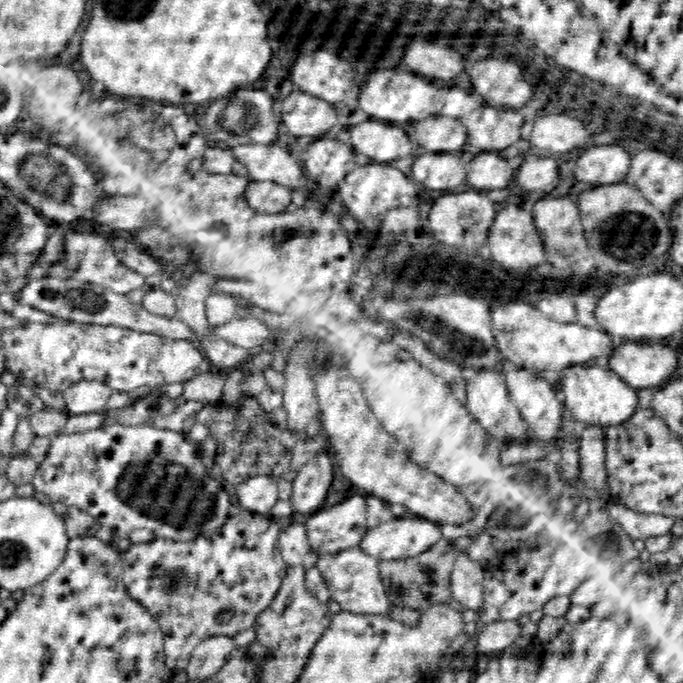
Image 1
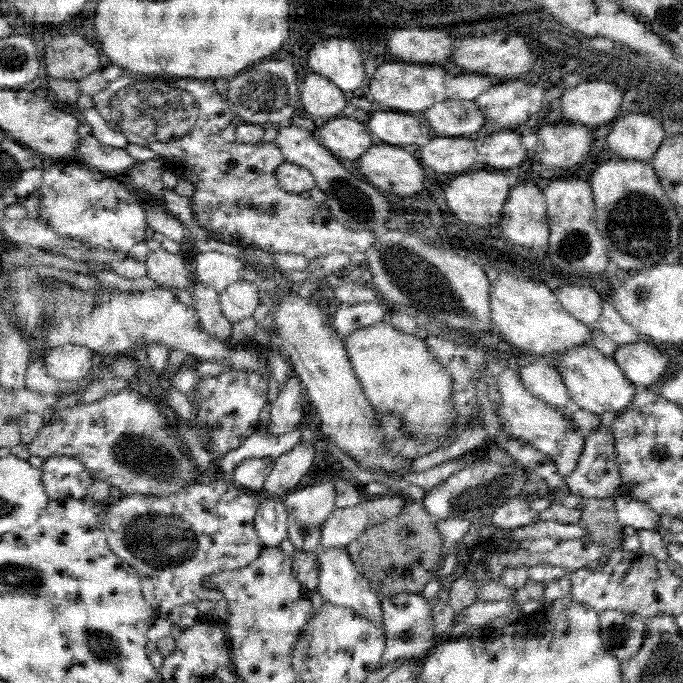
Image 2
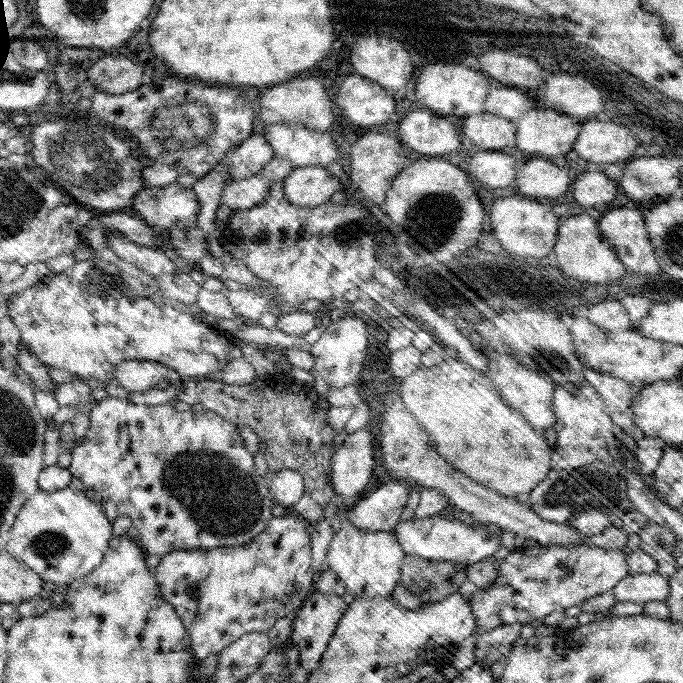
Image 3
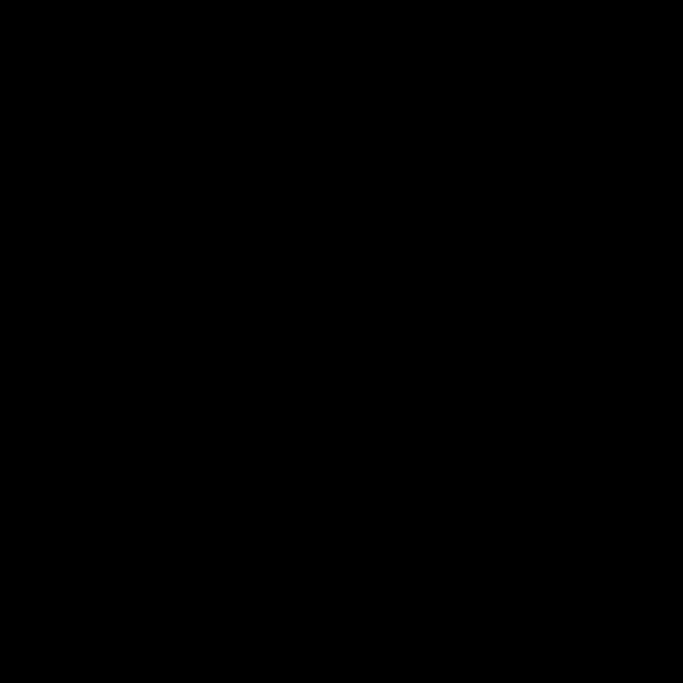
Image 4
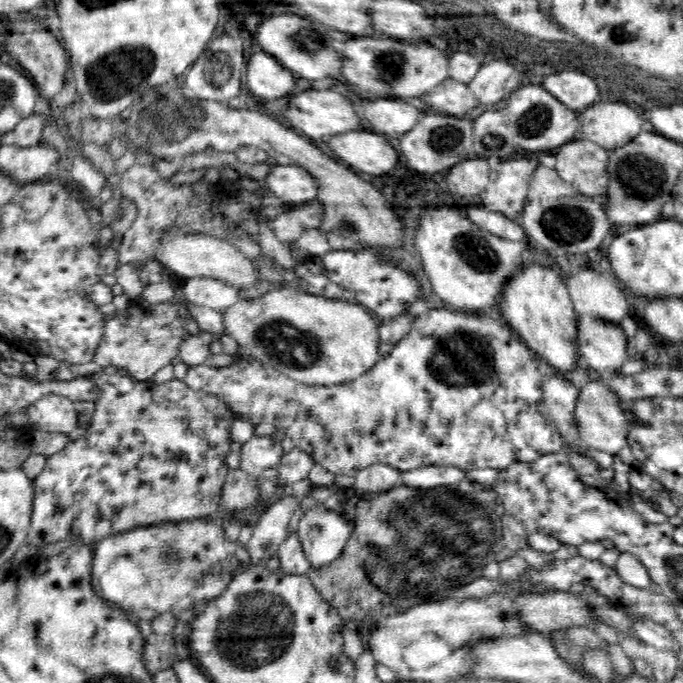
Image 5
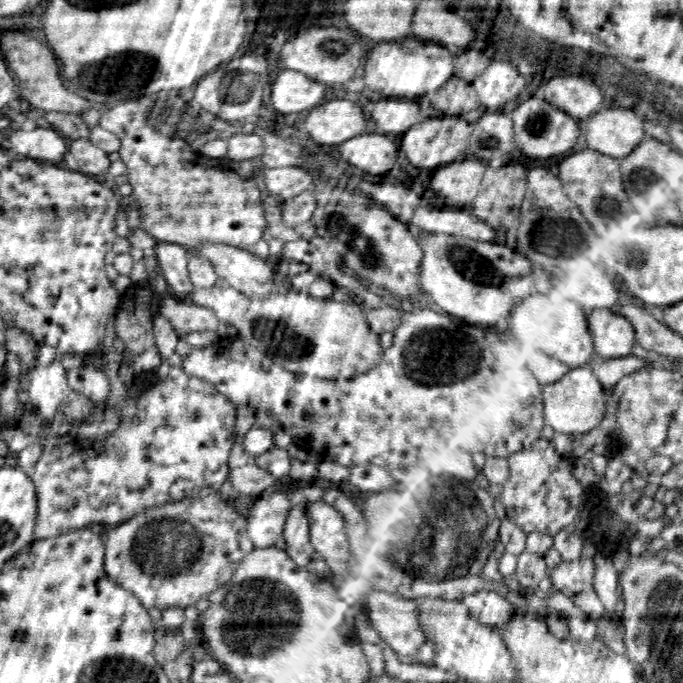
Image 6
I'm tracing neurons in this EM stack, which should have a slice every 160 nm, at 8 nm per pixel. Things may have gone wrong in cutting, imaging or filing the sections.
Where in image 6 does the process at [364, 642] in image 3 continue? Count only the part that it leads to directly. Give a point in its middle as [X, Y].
[395, 621]

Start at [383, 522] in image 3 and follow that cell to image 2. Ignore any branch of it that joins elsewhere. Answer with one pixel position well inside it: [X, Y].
[308, 509]

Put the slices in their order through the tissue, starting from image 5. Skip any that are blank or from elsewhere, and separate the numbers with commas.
5, 6, 2, 1, 3

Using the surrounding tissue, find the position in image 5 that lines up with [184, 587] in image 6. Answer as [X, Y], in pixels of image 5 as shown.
[182, 611]

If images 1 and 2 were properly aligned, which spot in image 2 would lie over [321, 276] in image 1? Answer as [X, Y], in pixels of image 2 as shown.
[342, 259]

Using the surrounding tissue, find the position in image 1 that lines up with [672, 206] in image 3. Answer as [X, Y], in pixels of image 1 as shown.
[615, 212]

